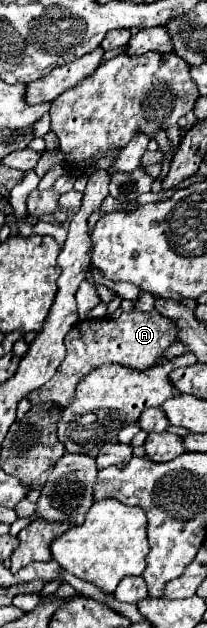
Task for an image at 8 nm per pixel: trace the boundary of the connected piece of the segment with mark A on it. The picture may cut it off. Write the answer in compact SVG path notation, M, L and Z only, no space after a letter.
M131 311L131 313L121 313L119 317L79 321L69 331L69 335L65 339L67 355L61 361L61 365L57 367L57 373L43 387L31 391L27 399L33 405L37 405L37 403L57 403L61 407L67 407L75 397L75 389L77 389L79 381L83 377L87 377L91 371L95 371L97 367L101 367L105 363L119 363L119 365L133 367L133 369L139 369L139 371L155 367L163 359L163 353L173 343L179 341L177 333L179 333L179 329L177 329L175 321L169 319L169 317L163 317L157 311L149 311L149 313Z

